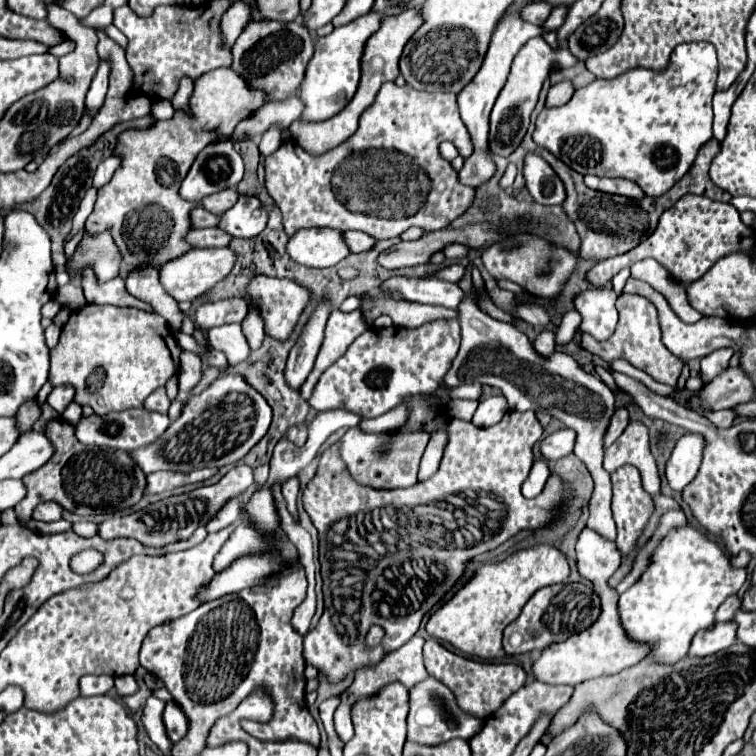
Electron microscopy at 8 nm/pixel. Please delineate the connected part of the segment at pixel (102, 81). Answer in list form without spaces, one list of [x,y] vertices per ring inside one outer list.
[[[101,59],[99,63],[99,69],[91,81],[91,89],[87,93],[87,111],[91,115],[95,115],[99,111],[99,107],[103,105],[103,97],[107,93],[107,83],[109,83],[109,73],[111,73],[111,63],[107,59]]]

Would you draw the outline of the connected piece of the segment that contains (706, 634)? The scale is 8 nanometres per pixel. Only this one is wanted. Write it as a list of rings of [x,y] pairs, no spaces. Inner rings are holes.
[[[715,623],[709,629],[699,631],[689,647],[689,657],[705,657],[727,649],[735,641],[735,623]]]

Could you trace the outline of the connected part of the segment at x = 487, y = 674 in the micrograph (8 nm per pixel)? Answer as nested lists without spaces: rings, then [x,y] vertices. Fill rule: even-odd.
[[[435,639],[425,641],[423,655],[425,655],[427,673],[437,681],[443,681],[443,685],[447,685],[455,693],[455,699],[461,711],[477,719],[487,719],[491,713],[495,713],[503,705],[503,701],[511,693],[515,693],[515,689],[525,685],[525,679],[527,679],[523,667],[517,663],[479,663],[445,649]]]

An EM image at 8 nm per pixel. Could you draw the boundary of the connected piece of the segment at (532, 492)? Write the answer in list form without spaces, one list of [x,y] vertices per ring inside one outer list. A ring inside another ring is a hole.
[[[541,459],[541,461],[535,461],[535,463],[533,463],[533,469],[531,469],[531,473],[529,473],[529,477],[527,477],[525,483],[523,483],[523,495],[525,495],[527,499],[537,497],[537,495],[543,491],[547,477],[549,477],[547,463],[545,463],[543,459]]]

